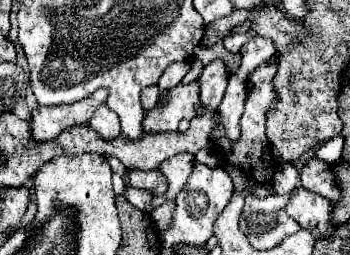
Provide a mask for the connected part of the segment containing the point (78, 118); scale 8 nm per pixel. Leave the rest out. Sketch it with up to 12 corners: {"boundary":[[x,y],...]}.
{"boundary":[[108,91],[88,99],[38,107],[32,137],[56,139],[64,129],[84,125],[106,103]]}

